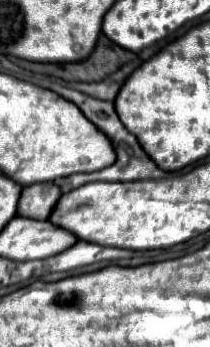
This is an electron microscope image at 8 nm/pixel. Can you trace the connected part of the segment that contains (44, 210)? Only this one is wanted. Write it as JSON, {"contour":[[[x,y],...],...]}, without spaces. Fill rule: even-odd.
{"contour":[[[53,182],[31,184],[21,192],[17,214],[33,220],[47,220],[59,196],[61,196],[61,190]]]}

